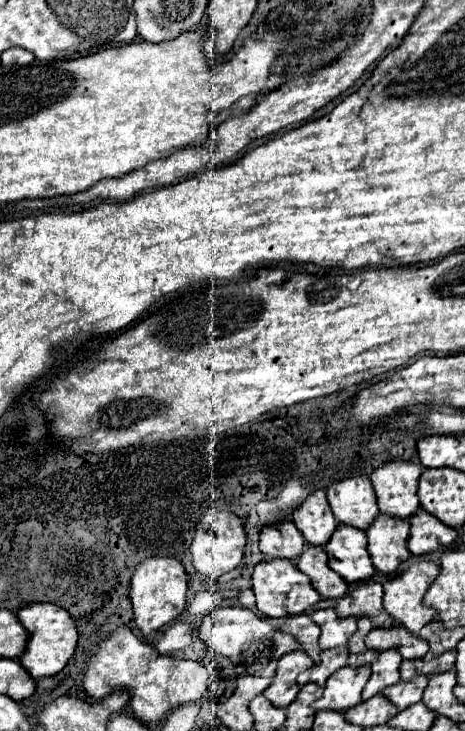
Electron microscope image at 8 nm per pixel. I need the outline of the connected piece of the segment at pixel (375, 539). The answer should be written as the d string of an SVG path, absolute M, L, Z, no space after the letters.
M379 515L365 533L373 565L383 575L395 573L401 567L401 563L405 563L411 557L407 549L409 521Z

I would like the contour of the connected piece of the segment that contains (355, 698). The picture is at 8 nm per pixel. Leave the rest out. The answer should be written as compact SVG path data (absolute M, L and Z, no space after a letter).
M343 667L335 671L325 683L323 697L317 703L313 703L313 709L315 711L333 709L337 713L349 711L351 707L361 703L361 691L367 685L369 677L371 677L369 667L359 667L359 669Z

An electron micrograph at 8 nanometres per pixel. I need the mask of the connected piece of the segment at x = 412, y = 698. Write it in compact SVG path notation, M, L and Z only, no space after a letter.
M417 675L413 681L399 681L397 685L391 685L389 689L385 689L383 695L397 707L397 711L403 711L409 705L421 701L425 685L427 685L427 677Z

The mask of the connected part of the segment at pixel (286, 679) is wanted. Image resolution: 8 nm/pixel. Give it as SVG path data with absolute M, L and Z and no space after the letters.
M301 651L283 655L277 663L277 675L271 681L271 685L263 691L263 697L267 697L273 705L277 705L281 709L289 707L299 693L297 675L311 667L313 667L313 661Z

